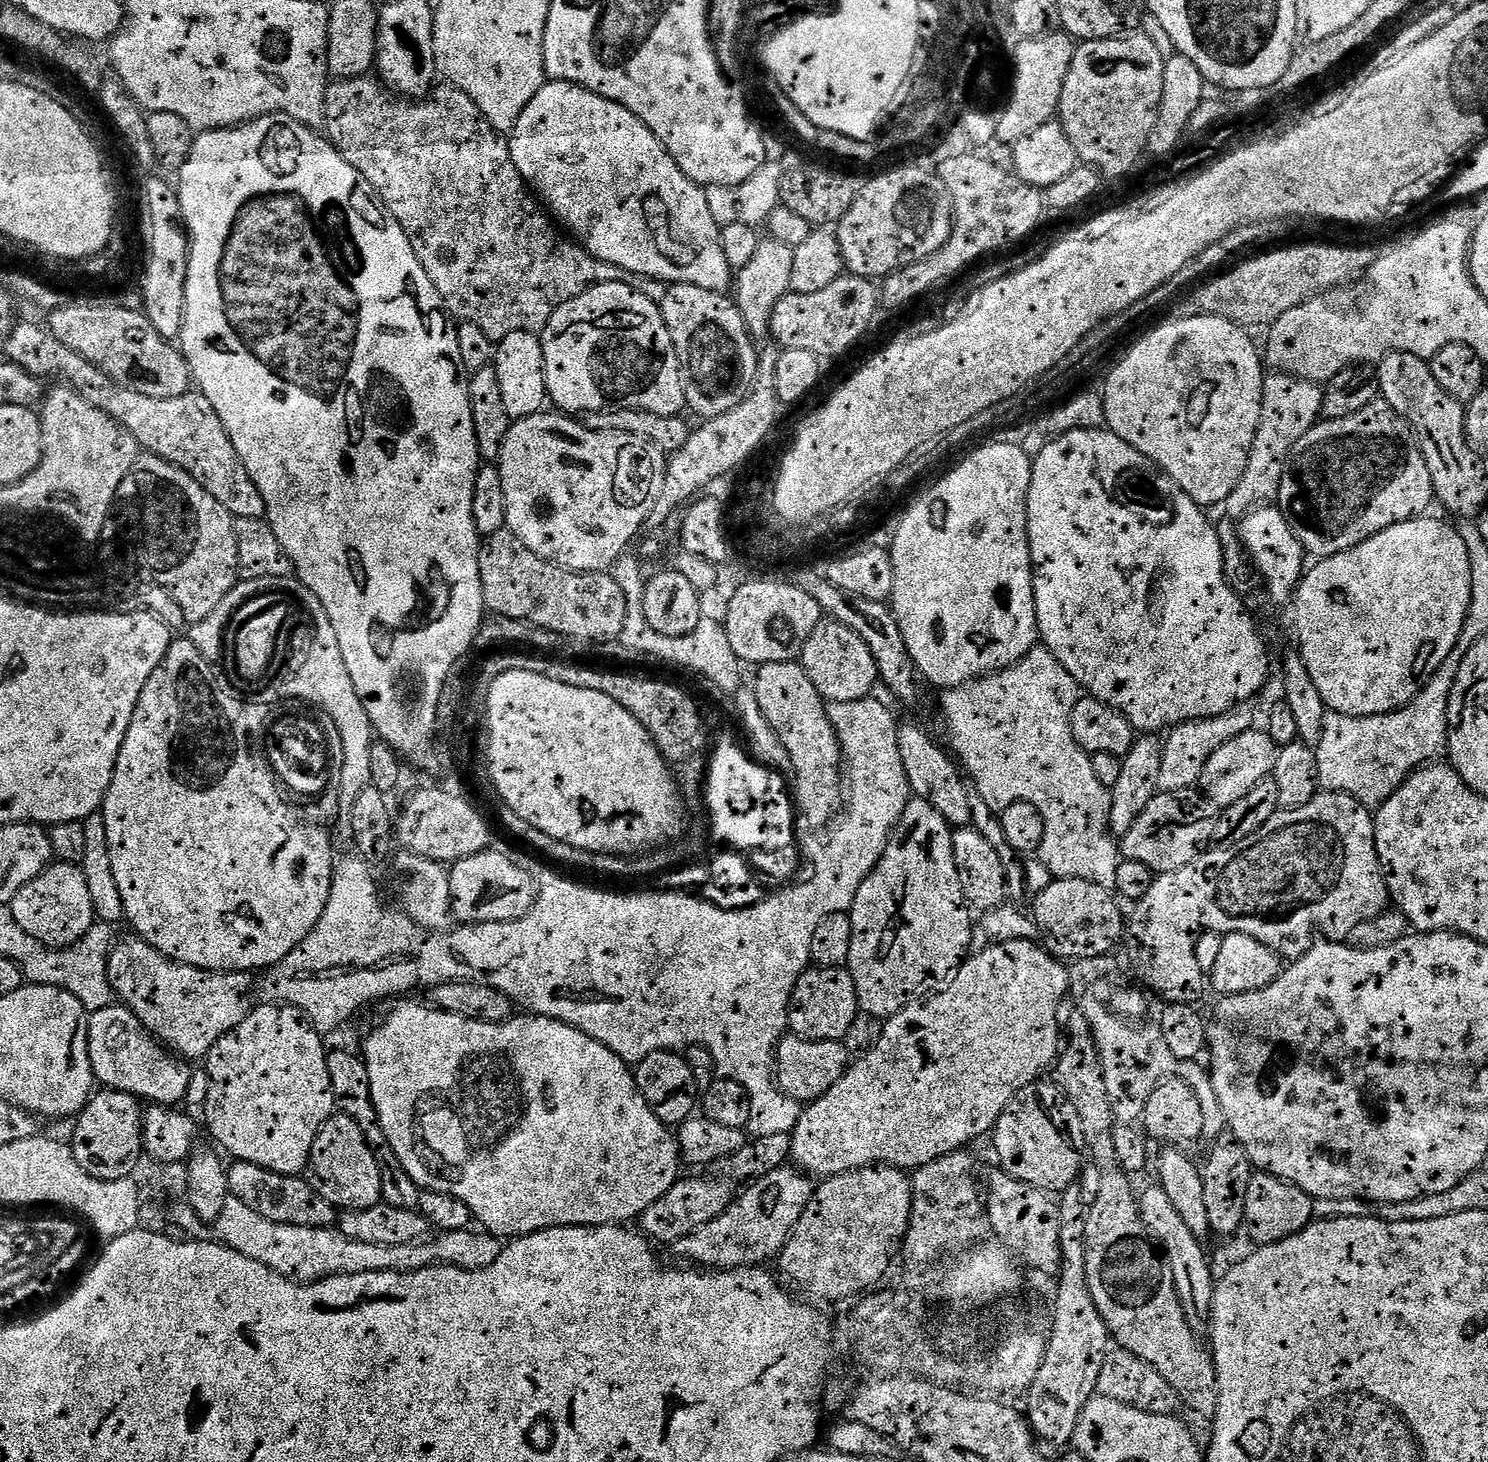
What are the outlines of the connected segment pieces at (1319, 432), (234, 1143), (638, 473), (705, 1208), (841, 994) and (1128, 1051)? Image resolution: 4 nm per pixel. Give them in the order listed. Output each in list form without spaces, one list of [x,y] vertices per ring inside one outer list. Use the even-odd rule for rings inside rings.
[[[1383,398],[1375,399],[1348,417],[1321,419],[1305,436],[1298,438],[1284,462],[1279,488],[1280,512],[1286,518],[1294,538],[1298,538],[1305,553],[1312,558],[1350,550],[1390,526],[1427,513],[1428,507],[1434,504],[1430,470],[1422,450],[1416,444],[1412,427],[1393,408],[1389,408]]]
[[[264,1002],[264,1005],[253,1007],[252,1013],[244,1019],[234,1030],[230,1030],[227,1036],[222,1037],[206,1057],[206,1071],[210,1078],[210,1094],[208,1101],[203,1106],[202,1115],[208,1119],[208,1128],[212,1136],[232,1155],[236,1160],[245,1160],[251,1164],[257,1164],[277,1172],[283,1176],[300,1176],[307,1169],[308,1159],[314,1146],[314,1138],[322,1125],[337,1111],[338,1101],[336,1091],[330,1086],[330,1070],[328,1069],[328,1052],[322,1041],[321,1033],[312,1027],[311,1023],[302,1015],[295,1006],[277,1006],[272,1002]]]
[[[541,410],[539,412],[535,412],[533,416],[526,417],[525,420],[518,420],[509,423],[508,433],[502,442],[502,450],[500,451],[498,469],[501,476],[501,490],[505,498],[505,522],[507,531],[511,533],[511,535],[515,536],[516,539],[520,540],[522,542],[522,546],[526,546],[534,554],[538,554],[544,560],[549,560],[551,564],[557,564],[559,568],[568,568],[571,572],[608,572],[609,569],[613,567],[614,563],[616,563],[616,560],[619,559],[621,555],[629,551],[630,546],[628,546],[628,543],[630,543],[636,535],[641,535],[644,523],[646,522],[646,518],[650,514],[650,510],[654,506],[654,502],[658,498],[658,494],[664,485],[664,469],[666,467],[665,457],[662,455],[661,450],[655,446],[655,444],[649,443],[647,439],[640,439],[638,436],[635,436],[634,433],[596,431],[594,429],[585,427],[583,423],[578,422],[578,424],[575,424],[575,422],[572,421],[575,419],[569,418],[567,415],[557,414],[555,411],[552,411],[553,413],[548,411],[549,410]]]
[[[700,1176],[684,1179],[677,1179],[676,1184],[670,1186],[670,1190],[666,1190],[666,1194],[658,1198],[658,1202],[654,1202],[654,1206],[647,1208],[638,1218],[643,1235],[657,1245],[660,1243],[675,1246],[683,1236],[694,1234],[699,1228],[706,1226],[706,1222],[714,1222],[714,1218],[722,1215],[733,1202],[733,1185],[727,1180],[719,1178],[703,1180]]]
[[[819,966],[809,967],[799,978],[792,991],[792,1004],[788,1008],[788,1027],[795,1035],[804,1040],[834,1040],[843,1041],[844,1035],[852,1028],[856,1016],[860,1012],[858,994],[854,986],[854,978],[843,968],[822,968]]]
[[[1092,992],[1084,993],[1082,998],[1086,1002],[1083,1008],[1080,1008],[1080,1014],[1091,1026],[1091,1034],[1095,1045],[1098,1046],[1099,1060],[1102,1062],[1106,1092],[1110,1096],[1112,1112],[1119,1125],[1137,1125],[1144,1117],[1148,1100],[1159,1085],[1181,1076],[1200,1102],[1204,1118],[1202,1140],[1213,1144],[1225,1135],[1228,1128],[1225,1112],[1214,1091],[1211,1073],[1205,1065],[1202,1066],[1201,1061],[1176,1059],[1166,1043],[1166,1038],[1162,1037],[1159,1027],[1136,1027],[1138,1025],[1115,1014],[1105,1001],[1103,1003]]]

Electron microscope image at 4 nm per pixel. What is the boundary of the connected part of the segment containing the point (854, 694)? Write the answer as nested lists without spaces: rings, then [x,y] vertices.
[[[822,618],[818,626],[814,626],[814,634],[806,642],[800,653],[799,663],[803,664],[810,682],[814,682],[816,689],[825,701],[841,704],[855,700],[867,700],[873,695],[872,687],[877,687],[878,673],[876,659],[862,642],[862,638],[850,626],[831,618]]]

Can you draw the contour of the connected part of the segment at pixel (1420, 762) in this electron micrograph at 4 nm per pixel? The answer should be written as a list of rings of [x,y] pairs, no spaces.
[[[1451,659],[1439,661],[1432,681],[1421,687],[1413,700],[1402,708],[1382,712],[1378,716],[1329,715],[1324,722],[1324,733],[1316,749],[1320,788],[1330,792],[1346,792],[1362,804],[1379,806],[1390,799],[1407,776],[1418,768],[1443,761],[1448,754],[1448,703],[1456,677],[1456,664]]]

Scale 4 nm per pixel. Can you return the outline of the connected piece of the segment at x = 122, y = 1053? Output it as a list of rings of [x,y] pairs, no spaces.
[[[111,1004],[95,1009],[89,1019],[88,1035],[95,1075],[106,1076],[102,1080],[103,1087],[129,1092],[138,1098],[149,1096],[153,1103],[163,1107],[175,1107],[183,1103],[193,1067],[155,1041],[129,1008],[121,1004]]]

